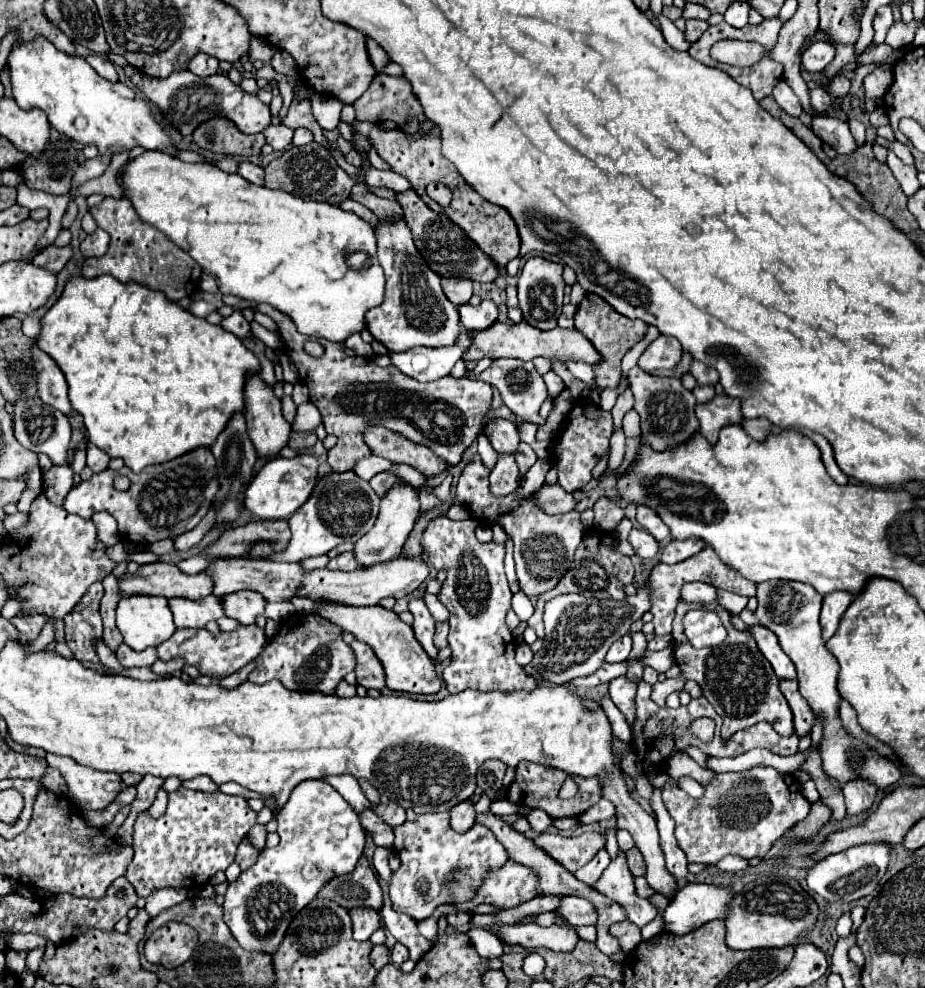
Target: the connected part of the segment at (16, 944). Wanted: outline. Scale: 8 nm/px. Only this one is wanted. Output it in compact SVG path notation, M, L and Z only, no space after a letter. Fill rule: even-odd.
M15 933L13 937L9 937L9 947L13 951L31 951L45 945L45 939L39 935L31 935L31 933Z

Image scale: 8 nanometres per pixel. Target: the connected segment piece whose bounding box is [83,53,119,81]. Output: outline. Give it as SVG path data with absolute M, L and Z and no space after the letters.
M85 55L83 57L101 77L105 77L107 81L119 81L119 77L117 77L117 71L115 71L115 65L111 63L111 61L107 61L105 57L101 57L101 55Z

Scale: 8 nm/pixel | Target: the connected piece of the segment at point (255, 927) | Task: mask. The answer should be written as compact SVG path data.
M321 779L299 783L293 789L287 805L279 811L277 823L281 843L273 849L263 849L257 863L251 869L241 871L237 881L229 883L223 903L223 921L231 929L237 943L247 951L261 951L267 955L273 955L275 949L279 949L279 941L283 941L291 919L317 897L319 889L323 889L327 881L355 869L367 839L359 815L351 809L351 805L347 805L347 801L343 801L343 797L339 797L339 793L329 783Z

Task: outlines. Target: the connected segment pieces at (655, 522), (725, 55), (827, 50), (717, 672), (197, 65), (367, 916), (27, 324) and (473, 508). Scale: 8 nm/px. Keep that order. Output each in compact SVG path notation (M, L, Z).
M639 505L639 507L637 507L637 523L639 523L641 527L645 527L659 543L661 543L661 541L667 541L667 539L671 537L671 531L669 531L667 525L661 521L661 517L659 517L655 511L651 511L649 507L645 507L645 505Z
M725 39L725 41L717 41L711 47L711 59L719 61L719 63L735 65L735 67L755 65L763 55L765 55L765 51L761 49L761 45L749 43L749 41Z
M817 41L803 53L803 67L811 73L821 73L835 57L835 47L827 41Z
M679 603L677 615L673 621L673 655L675 655L675 663L681 669L681 675L677 679L657 683L651 691L651 699L659 707L663 707L665 699L671 693L683 691L683 685L689 679L695 679L701 685L705 699L713 705L713 709L723 719L723 727L721 727L723 741L727 741L733 733L747 729L751 725L757 725L761 721L771 723L781 737L793 735L793 715L791 715L791 709L789 709L783 693L779 691L779 679L775 677L769 661L757 649L757 643L751 637L751 633L739 633L731 623L731 615L725 609L721 609L717 603L711 603L711 605L707 605L707 609L719 613L723 625L727 627L727 637L725 637L723 645L719 645L715 649L695 649L689 645L689 641L683 633L683 621L681 621L683 615L693 607L697 607L697 605Z
M197 53L189 63L189 71L193 71L199 77L211 77L217 73L217 69L219 69L219 61L205 53Z
M361 907L349 911L353 919L353 939L355 941L367 941L379 927L381 927L381 915L373 909Z
M29 315L23 319L23 333L31 339L35 339L39 335L39 329L41 329L41 319L35 317L35 315Z
M475 455L473 463L469 463L459 479L457 497L461 501L469 501L469 511L483 523L499 523L507 535L513 537L515 543L515 565L517 565L517 581L527 597L537 597L549 589L553 589L563 573L569 569L569 561L577 545L583 539L583 523L579 521L579 513L571 511L563 517L551 517L537 509L531 497L493 497L489 491L489 469L481 463L479 455Z

